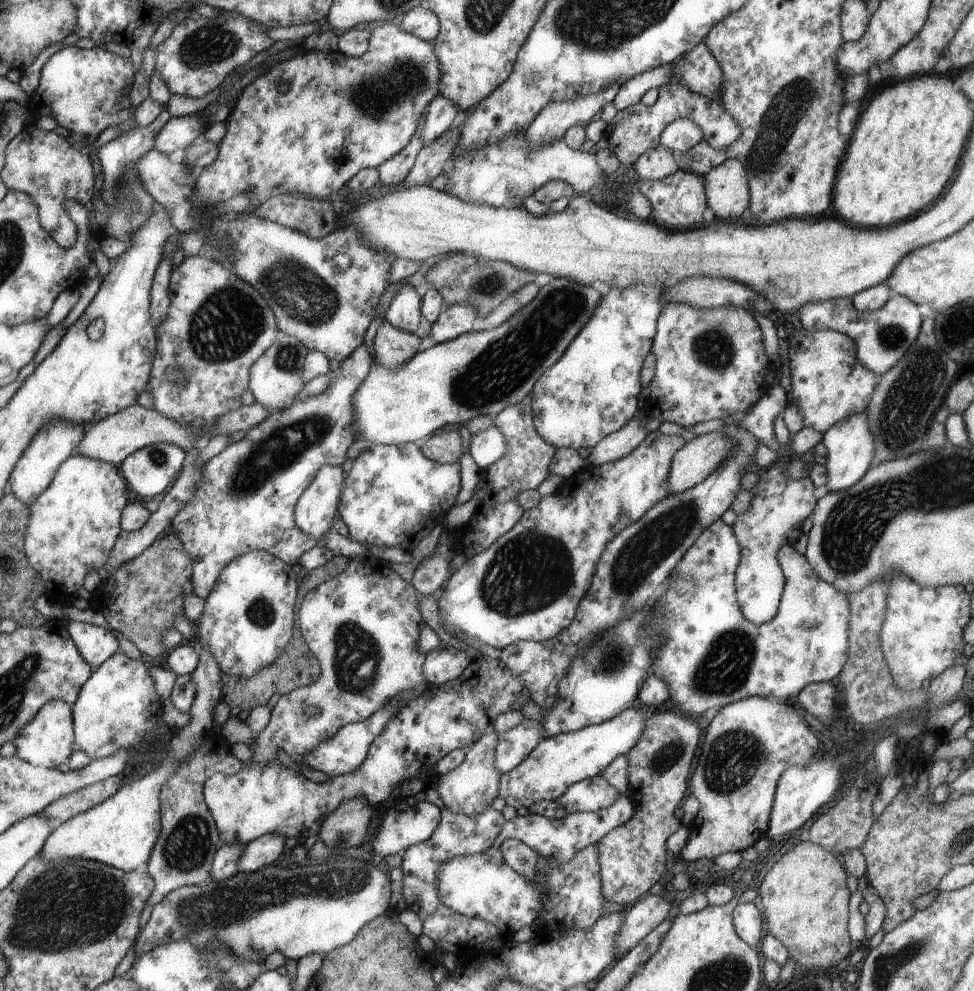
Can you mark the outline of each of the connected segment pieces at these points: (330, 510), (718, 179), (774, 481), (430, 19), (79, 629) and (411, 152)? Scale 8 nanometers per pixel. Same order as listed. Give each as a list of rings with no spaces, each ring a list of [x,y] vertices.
[[[324,466],[295,507],[295,523],[315,536],[317,544],[324,544],[324,534],[332,526],[345,478],[342,467]]]
[[[728,159],[707,172],[708,204],[712,216],[736,221],[748,208],[747,169],[738,159]]]
[[[791,459],[786,463],[769,466],[759,471],[758,482],[751,490],[754,493],[751,504],[744,513],[737,516],[736,521],[731,526],[739,539],[739,547],[742,549],[741,559],[735,572],[736,593],[738,593],[743,615],[756,625],[775,618],[783,596],[783,588],[786,586],[786,577],[783,575],[782,566],[779,564],[778,554],[785,545],[792,545],[794,540],[798,540],[802,520],[808,518],[814,512],[814,506],[816,506],[816,496],[812,494],[814,486],[812,486],[810,478],[804,476],[800,480],[791,480],[788,477],[785,469],[790,461]]]
[[[421,5],[412,8],[397,22],[404,32],[412,33],[423,41],[431,42],[432,44],[439,36],[441,28],[437,14],[423,8]]]
[[[72,619],[66,621],[67,632],[75,641],[83,659],[96,670],[102,663],[111,658],[119,651],[119,639],[108,629],[74,622]]]
[[[416,132],[410,142],[396,156],[389,158],[377,168],[380,182],[384,188],[394,187],[403,181],[414,166],[416,157],[424,145],[421,134]]]

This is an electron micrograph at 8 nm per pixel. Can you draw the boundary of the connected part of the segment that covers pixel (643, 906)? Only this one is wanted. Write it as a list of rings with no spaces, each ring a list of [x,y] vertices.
[[[649,894],[644,900],[628,907],[623,928],[617,935],[619,949],[628,952],[650,935],[660,923],[668,920],[671,914],[669,902],[659,895]]]

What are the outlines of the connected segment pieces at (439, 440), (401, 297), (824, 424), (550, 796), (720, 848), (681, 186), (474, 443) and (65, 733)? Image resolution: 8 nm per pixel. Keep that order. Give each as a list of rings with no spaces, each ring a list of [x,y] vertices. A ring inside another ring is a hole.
[[[458,431],[430,436],[421,447],[422,452],[440,464],[458,463],[462,453],[462,436]]]
[[[404,284],[386,312],[387,322],[404,332],[414,333],[422,322],[422,299],[410,284]]]
[[[797,324],[788,328],[788,364],[792,389],[790,397],[796,397],[799,409],[802,411],[806,427],[814,428],[823,434],[828,428],[840,422],[843,418],[864,411],[871,402],[875,388],[878,386],[878,376],[859,360],[855,340],[841,331],[824,329],[822,331],[806,331]]]
[[[642,705],[642,708],[632,707],[622,711],[614,719],[599,725],[544,738],[523,763],[501,774],[499,796],[508,806],[516,809],[522,806],[530,809],[541,801],[557,801],[568,787],[602,774],[610,763],[626,755],[643,735],[647,718],[648,708]]]
[[[754,696],[722,707],[708,724],[696,770],[692,773],[692,794],[701,807],[687,825],[690,836],[679,854],[680,858],[691,865],[711,865],[718,855],[741,853],[756,840],[766,837],[768,816],[774,810],[774,790],[778,790],[778,782],[786,772],[788,762],[809,763],[818,754],[818,746],[820,740],[804,722],[800,712],[784,702],[768,702],[760,696]]]
[[[682,169],[663,179],[640,179],[638,190],[651,202],[652,212],[648,220],[671,231],[685,231],[698,228],[704,222],[706,196],[704,182],[696,173]]]
[[[495,426],[472,435],[470,444],[472,458],[482,471],[507,453],[507,439]]]
[[[51,700],[32,719],[31,723],[23,726],[23,730],[15,738],[16,757],[28,761],[36,767],[54,770],[62,764],[68,762],[72,754],[76,751],[75,731],[72,705],[61,700]]]

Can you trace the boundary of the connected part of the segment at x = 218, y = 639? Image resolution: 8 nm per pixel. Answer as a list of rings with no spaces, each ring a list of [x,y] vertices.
[[[250,551],[234,559],[223,570],[221,578],[210,595],[204,595],[206,605],[199,624],[194,625],[195,636],[191,644],[198,650],[208,649],[216,657],[224,675],[252,678],[265,666],[270,666],[286,650],[293,637],[296,624],[294,604],[298,600],[296,579],[301,571],[287,565],[279,557],[266,551]]]

